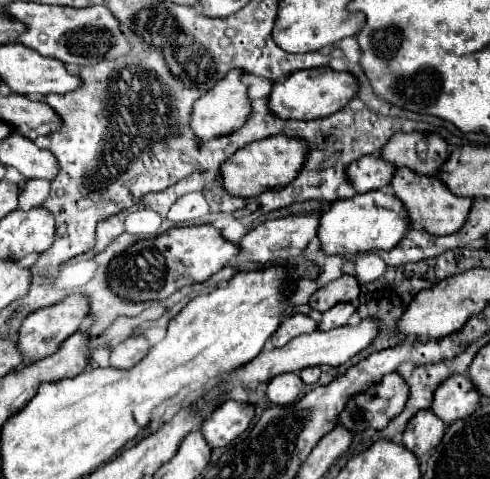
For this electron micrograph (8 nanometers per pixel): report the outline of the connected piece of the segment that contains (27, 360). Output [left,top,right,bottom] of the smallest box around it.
[18,295,88,369]

